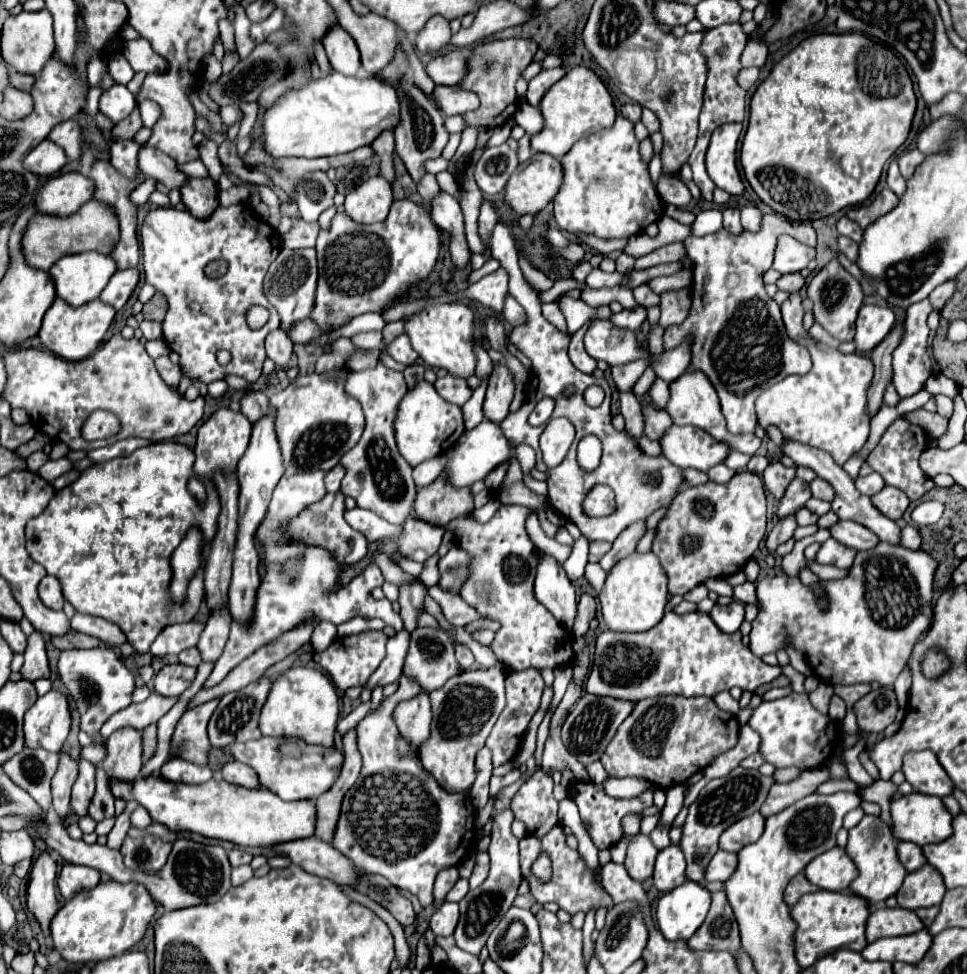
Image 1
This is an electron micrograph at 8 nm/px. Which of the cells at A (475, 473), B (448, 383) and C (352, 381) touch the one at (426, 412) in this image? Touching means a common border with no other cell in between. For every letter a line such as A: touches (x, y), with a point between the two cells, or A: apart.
A: touches (455, 441)
B: touches (444, 398)
C: touches (394, 433)

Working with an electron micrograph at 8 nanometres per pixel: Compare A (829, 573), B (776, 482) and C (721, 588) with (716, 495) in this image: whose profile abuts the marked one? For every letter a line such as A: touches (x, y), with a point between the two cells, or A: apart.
A: apart
B: touches (763, 482)
C: touches (714, 576)

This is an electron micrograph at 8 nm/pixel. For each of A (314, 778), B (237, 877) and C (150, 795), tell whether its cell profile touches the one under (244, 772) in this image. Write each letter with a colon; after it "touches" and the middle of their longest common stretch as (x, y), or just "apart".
A: touches (250, 767)
B: apart
C: touches (238, 783)

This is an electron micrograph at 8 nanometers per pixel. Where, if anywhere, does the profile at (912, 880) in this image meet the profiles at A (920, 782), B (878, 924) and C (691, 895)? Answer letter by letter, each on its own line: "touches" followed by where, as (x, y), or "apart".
A: apart
B: touches (906, 907)
C: apart

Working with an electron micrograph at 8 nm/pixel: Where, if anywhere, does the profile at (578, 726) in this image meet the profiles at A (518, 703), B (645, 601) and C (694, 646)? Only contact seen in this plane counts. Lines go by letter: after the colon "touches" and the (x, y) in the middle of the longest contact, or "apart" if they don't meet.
A: apart
B: apart
C: touches (608, 696)

